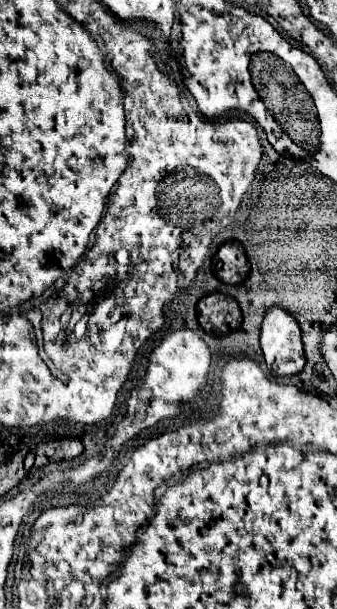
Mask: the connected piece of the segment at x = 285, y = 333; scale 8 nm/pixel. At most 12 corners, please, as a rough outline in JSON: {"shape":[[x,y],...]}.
{"shape":[[273,306],[261,350],[273,376],[305,366],[301,328]]}

